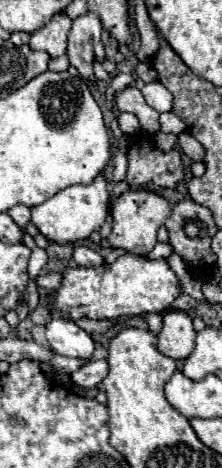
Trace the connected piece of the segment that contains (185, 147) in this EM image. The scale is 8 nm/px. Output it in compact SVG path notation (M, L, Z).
M182 132L182 134L180 134L178 144L180 144L182 152L184 152L186 156L190 156L194 162L202 162L202 160L204 160L204 146L202 146L194 136L190 136L188 132Z

